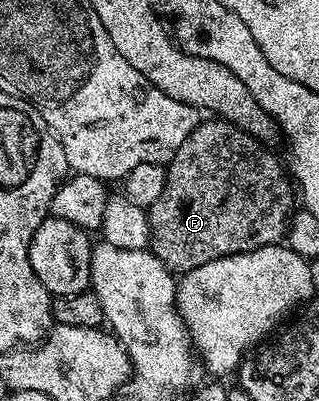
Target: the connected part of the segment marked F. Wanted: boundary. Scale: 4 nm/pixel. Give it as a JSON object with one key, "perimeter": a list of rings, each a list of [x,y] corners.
{"perimeter":[[[206,118],[184,138],[184,146],[166,165],[164,194],[152,202],[150,218],[150,246],[164,266],[175,274],[185,274],[212,262],[216,258],[237,252],[251,252],[260,246],[283,243],[287,227],[296,205],[296,188],[287,169],[269,152],[267,145],[229,120]]]}

